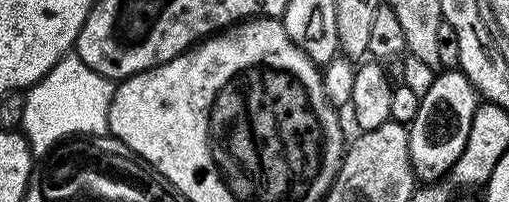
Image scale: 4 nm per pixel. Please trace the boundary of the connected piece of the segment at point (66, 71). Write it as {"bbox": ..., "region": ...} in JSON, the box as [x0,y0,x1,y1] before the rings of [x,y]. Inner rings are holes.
{"bbox":[20,53,115,157],"region":[[[70,53],[60,59],[38,83],[24,92],[25,104],[20,130],[29,142],[34,156],[41,157],[70,137],[101,137],[109,129],[109,106],[115,87],[95,69]]]}

